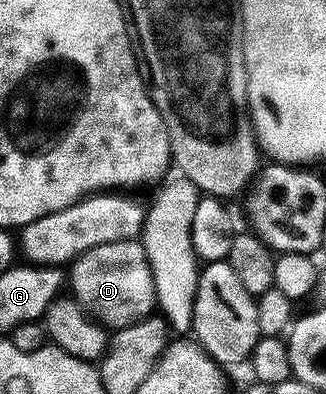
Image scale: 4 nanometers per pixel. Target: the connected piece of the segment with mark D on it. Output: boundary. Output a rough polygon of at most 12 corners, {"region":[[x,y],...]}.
{"region":[[140,240],[99,243],[67,285],[106,330],[154,312]]}

